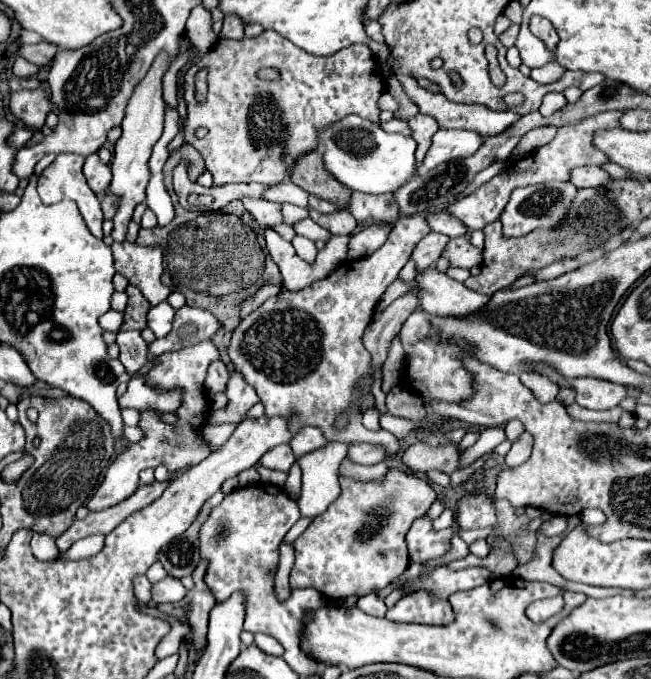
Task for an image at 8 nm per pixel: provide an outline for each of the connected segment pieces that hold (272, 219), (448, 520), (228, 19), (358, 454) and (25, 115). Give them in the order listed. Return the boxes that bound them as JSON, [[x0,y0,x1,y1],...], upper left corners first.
[[241,198,283,226],[433,510,453,530],[221,15,244,40],[347,444,385,464],[9,82,51,130]]

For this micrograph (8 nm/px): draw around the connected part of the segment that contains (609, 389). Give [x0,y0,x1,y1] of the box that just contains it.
[573,378,627,410]

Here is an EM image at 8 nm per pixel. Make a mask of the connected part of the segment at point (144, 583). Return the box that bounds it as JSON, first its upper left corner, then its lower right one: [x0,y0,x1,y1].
[133,576,151,602]

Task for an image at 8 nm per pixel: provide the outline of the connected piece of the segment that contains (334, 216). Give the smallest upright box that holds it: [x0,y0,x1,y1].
[309,208,357,234]

